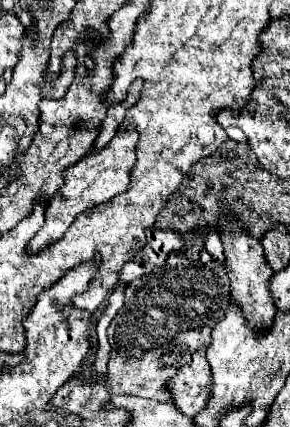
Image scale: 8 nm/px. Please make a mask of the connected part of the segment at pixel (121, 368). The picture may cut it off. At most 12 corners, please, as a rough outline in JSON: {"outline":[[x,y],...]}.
{"outline":[[170,255],[108,327],[112,395],[164,385],[210,345],[224,263]]}

